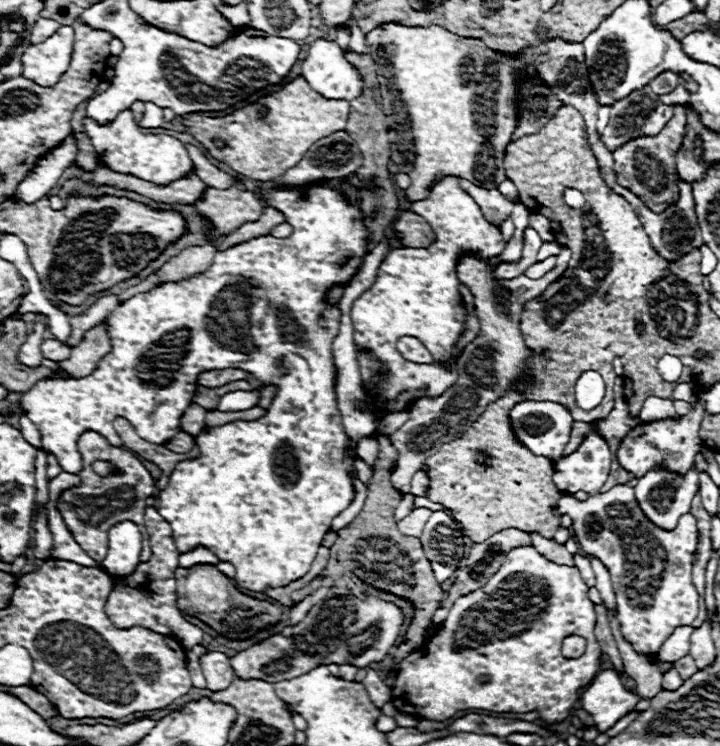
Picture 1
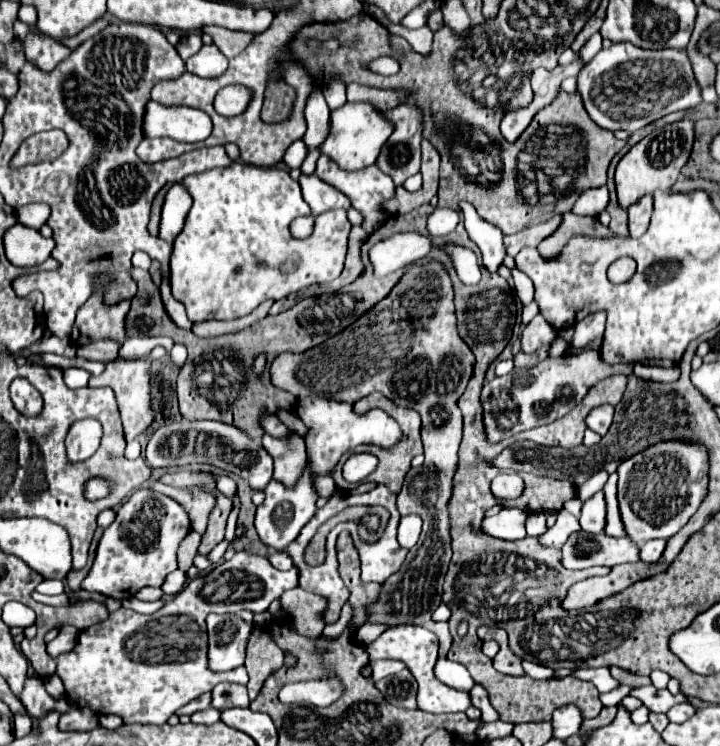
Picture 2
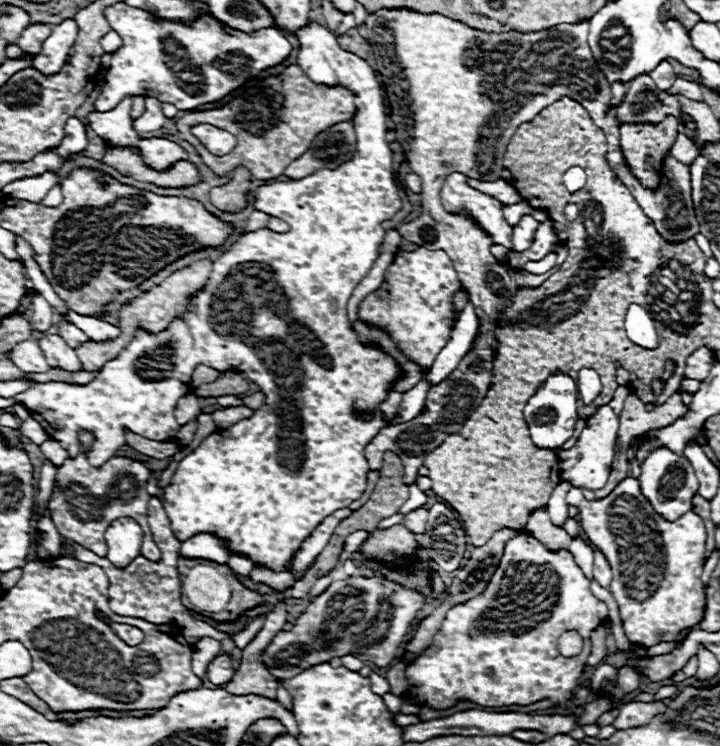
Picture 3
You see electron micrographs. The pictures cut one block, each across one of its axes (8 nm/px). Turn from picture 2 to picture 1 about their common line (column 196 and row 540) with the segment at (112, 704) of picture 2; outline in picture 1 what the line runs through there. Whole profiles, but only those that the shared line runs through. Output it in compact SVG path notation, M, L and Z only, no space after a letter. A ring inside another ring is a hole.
M614 486L600 496L590 496L586 502L576 500L572 494L564 494L558 502L558 510L572 518L570 530L572 534L576 534L580 550L588 556L600 558L600 562L604 562L604 566L608 568L616 594L620 632L638 654L658 654L660 646L678 626L690 626L694 622L694 618L698 616L698 592L692 584L692 558L698 544L698 528L692 514L684 514L672 532L644 524L644 516L634 498L634 490L628 486Z

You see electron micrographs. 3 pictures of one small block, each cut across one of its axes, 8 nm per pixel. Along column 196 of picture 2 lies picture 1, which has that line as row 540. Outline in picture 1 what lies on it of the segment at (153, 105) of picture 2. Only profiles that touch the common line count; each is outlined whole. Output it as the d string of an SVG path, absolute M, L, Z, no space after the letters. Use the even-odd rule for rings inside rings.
M123 521L110 528L108 532L110 550L104 558L102 566L112 576L128 576L134 574L140 564L142 535L138 526L130 521Z

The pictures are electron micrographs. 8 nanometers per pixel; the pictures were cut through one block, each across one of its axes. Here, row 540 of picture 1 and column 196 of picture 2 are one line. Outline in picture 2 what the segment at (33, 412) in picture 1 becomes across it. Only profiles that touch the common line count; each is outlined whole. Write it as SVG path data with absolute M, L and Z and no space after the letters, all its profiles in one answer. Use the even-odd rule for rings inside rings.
M233 161L230 168L214 168L210 172L202 172L202 174L194 174L188 176L186 180L182 180L182 184L188 188L188 192L194 198L194 204L188 212L184 230L178 234L178 238L174 240L174 252L170 258L170 284L172 284L172 294L176 300L180 300L186 306L188 318L192 322L202 322L202 320L234 320L240 316L250 314L256 306L260 306L264 300L272 298L272 300L280 300L292 292L298 292L300 288L306 288L310 284L324 284L324 282L332 282L340 276L342 268L344 268L344 258L346 258L346 248L348 248L348 234L350 234L350 220L346 216L346 210L330 210L324 212L320 216L314 218L314 232L304 238L304 240L296 240L290 234L290 224L294 218L298 216L308 216L310 214L310 206L304 202L302 194L300 194L300 186L296 180L292 180L288 176L288 170L280 170L280 168L258 168L258 166L250 166L250 164L242 164L242 162Z

